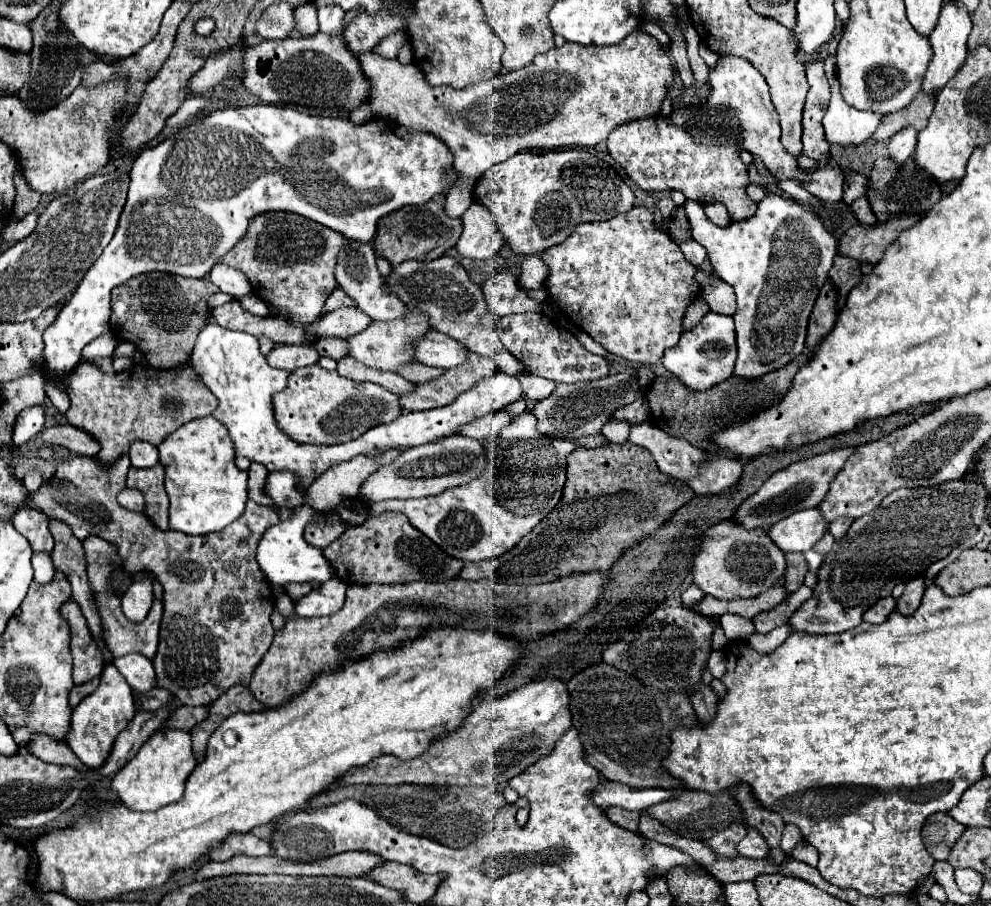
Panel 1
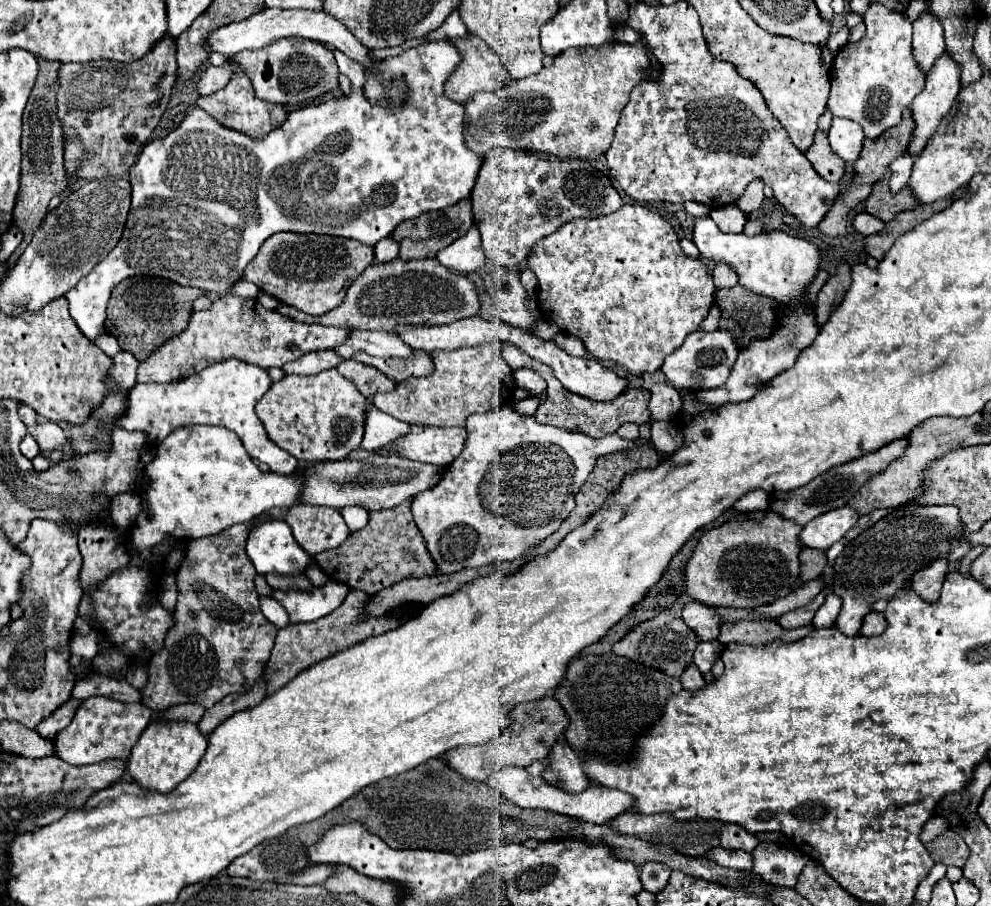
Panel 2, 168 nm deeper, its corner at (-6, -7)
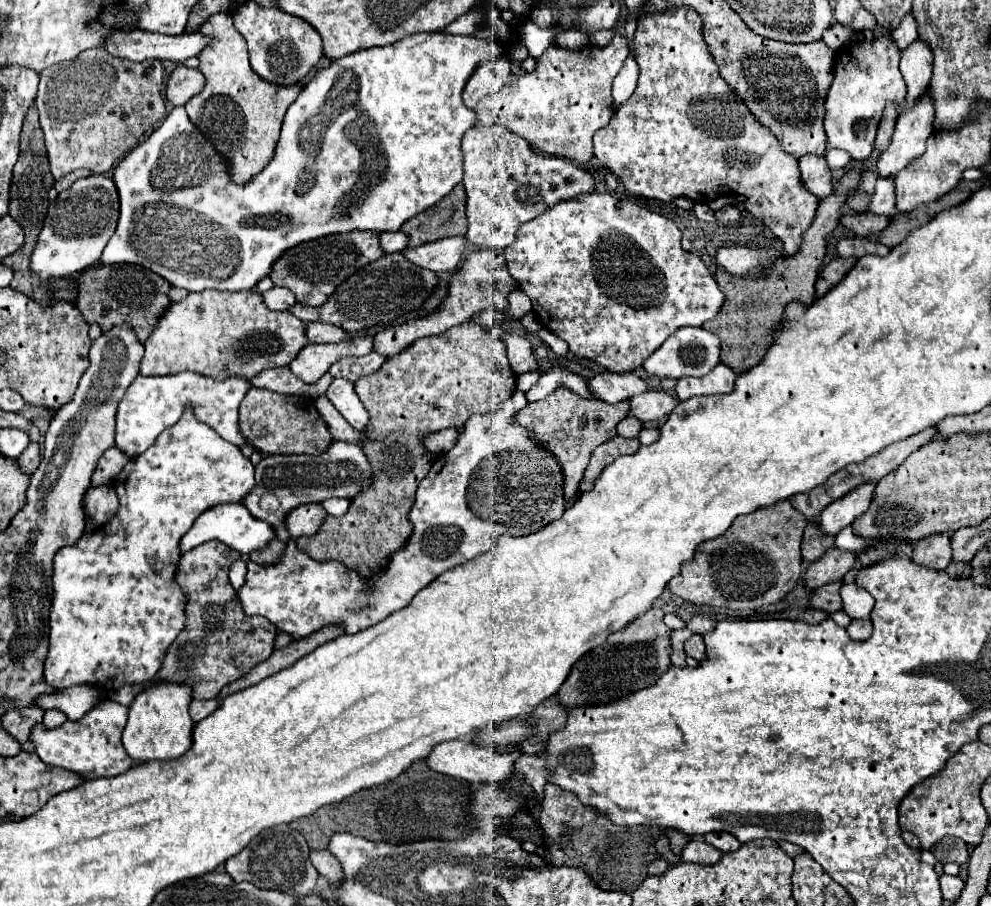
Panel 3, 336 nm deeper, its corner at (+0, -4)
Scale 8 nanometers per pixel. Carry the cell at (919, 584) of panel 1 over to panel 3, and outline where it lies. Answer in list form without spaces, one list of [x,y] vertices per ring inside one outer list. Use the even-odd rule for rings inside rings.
[[[949,533],[941,535],[927,535],[925,539],[915,541],[913,559],[919,565],[933,567],[937,571],[943,571],[951,563],[951,545],[949,545]]]

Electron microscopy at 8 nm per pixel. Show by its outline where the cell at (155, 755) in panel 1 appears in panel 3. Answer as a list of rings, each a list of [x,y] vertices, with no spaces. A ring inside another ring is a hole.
[[[153,683],[143,689],[129,705],[129,719],[123,729],[123,747],[135,761],[163,759],[171,761],[181,757],[191,747],[193,721],[189,717],[191,687],[183,683]]]

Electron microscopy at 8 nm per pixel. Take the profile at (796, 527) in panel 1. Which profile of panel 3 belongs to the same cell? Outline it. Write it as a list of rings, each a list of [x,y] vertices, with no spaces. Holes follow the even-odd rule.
[[[863,483],[859,487],[855,487],[853,491],[849,491],[847,495],[843,495],[841,499],[833,501],[831,505],[827,505],[827,509],[821,513],[819,517],[819,525],[823,531],[837,535],[843,527],[851,525],[853,519],[857,519],[859,515],[863,515],[873,499],[873,491],[875,491],[877,483]]]

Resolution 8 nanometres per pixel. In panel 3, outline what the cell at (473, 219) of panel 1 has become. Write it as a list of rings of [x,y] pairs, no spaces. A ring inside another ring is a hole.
[[[447,237],[431,243],[423,243],[419,247],[405,247],[403,255],[407,261],[421,269],[429,269],[433,273],[455,271],[463,259],[463,237]]]

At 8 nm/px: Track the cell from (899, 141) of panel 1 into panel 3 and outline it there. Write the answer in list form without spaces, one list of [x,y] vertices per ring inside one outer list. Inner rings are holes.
[[[877,179],[877,187],[871,197],[871,203],[867,205],[867,213],[875,213],[875,215],[895,215],[897,213],[893,179]]]

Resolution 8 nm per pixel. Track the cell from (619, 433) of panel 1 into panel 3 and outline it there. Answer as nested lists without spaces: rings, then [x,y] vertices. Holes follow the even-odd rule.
[[[629,415],[627,419],[623,419],[623,421],[619,423],[617,433],[619,433],[621,437],[637,437],[637,433],[639,433],[641,429],[643,429],[643,421],[637,419],[637,417],[633,417],[633,415]]]

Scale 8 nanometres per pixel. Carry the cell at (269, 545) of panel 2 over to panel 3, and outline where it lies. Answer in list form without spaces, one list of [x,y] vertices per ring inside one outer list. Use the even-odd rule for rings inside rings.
[[[221,503],[221,505],[215,505],[215,507],[207,509],[207,511],[203,511],[203,513],[199,515],[199,519],[195,519],[193,527],[191,527],[191,529],[183,535],[183,539],[181,539],[181,551],[185,553],[185,551],[189,551],[191,547],[197,547],[197,545],[201,545],[201,543],[207,543],[207,541],[217,539],[217,541],[229,545],[231,549],[235,549],[235,551],[247,555],[247,553],[251,553],[251,551],[255,551],[255,549],[263,549],[263,547],[271,541],[271,535],[275,535],[273,527],[267,525],[267,523],[263,523],[261,519],[255,519],[255,517],[243,507],[243,503]]]

